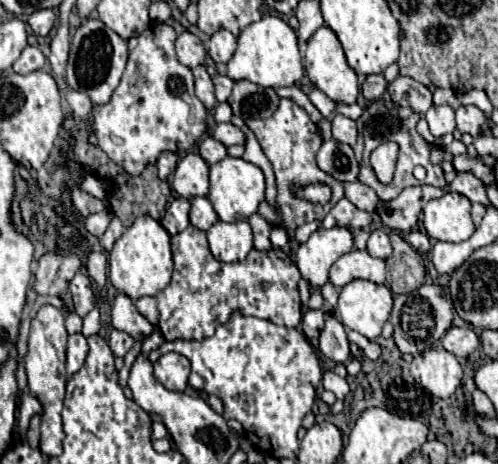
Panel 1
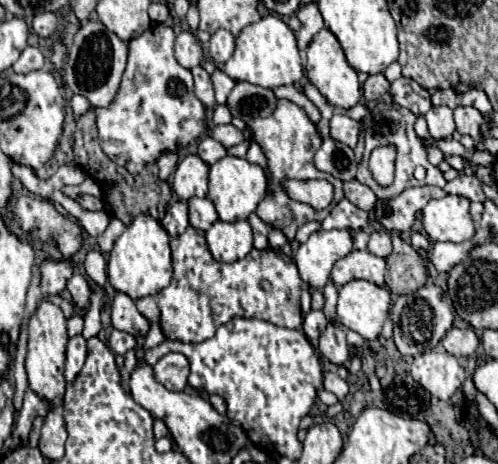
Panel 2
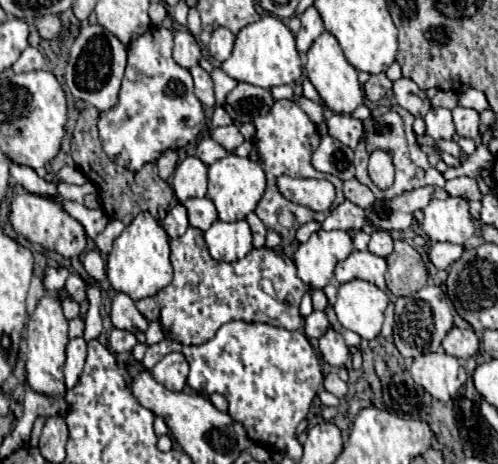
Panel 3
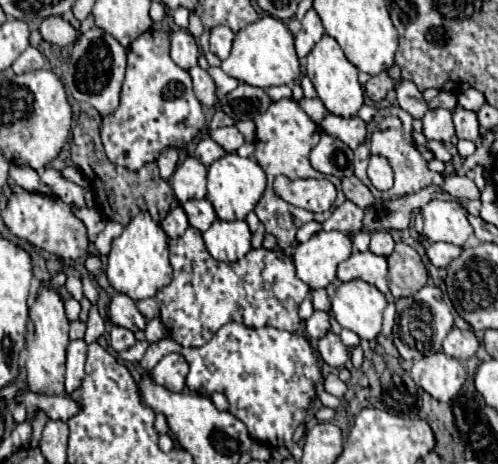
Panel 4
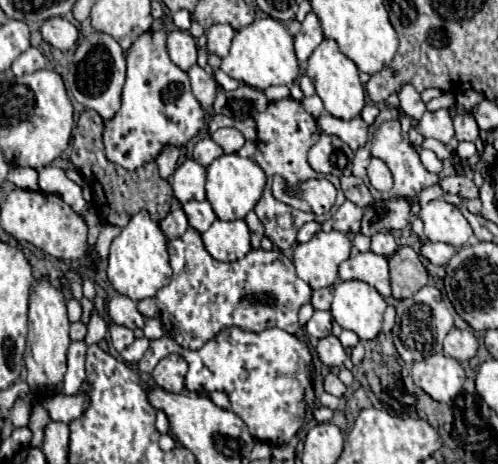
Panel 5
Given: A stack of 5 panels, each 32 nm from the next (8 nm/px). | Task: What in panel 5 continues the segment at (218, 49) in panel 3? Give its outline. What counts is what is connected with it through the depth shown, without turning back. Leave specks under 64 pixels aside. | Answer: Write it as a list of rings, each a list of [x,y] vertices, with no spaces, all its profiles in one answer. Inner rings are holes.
[[[214,24],[206,30],[206,38],[208,38],[208,52],[216,54],[220,58],[224,58],[230,50],[230,42],[234,36],[234,28],[230,24]]]

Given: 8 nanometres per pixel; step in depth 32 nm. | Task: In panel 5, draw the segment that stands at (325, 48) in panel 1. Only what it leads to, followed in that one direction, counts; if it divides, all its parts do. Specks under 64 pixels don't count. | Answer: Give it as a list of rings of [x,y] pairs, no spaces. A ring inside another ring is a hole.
[[[324,40],[316,52],[312,52],[312,56],[308,58],[308,68],[306,74],[310,76],[310,80],[314,82],[316,94],[322,98],[324,102],[324,110],[340,120],[352,120],[356,116],[360,116],[364,104],[366,104],[366,94],[364,94],[364,86],[360,82],[360,72],[356,68],[356,64],[346,58],[334,40]]]

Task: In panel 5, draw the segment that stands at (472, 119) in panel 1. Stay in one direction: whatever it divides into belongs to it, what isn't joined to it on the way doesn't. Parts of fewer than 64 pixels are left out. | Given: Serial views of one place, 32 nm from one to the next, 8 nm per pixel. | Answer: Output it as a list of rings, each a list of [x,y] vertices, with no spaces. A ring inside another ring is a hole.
[[[462,114],[462,116],[454,118],[454,132],[456,132],[458,142],[476,142],[480,138],[478,136],[478,126],[468,114]]]

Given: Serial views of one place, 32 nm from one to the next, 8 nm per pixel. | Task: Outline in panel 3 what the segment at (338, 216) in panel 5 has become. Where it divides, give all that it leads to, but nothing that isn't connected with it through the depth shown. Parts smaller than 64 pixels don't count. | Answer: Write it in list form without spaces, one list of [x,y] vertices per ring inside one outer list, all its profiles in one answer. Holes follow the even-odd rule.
[[[344,200],[340,206],[336,206],[330,216],[322,222],[324,230],[344,230],[344,232],[358,232],[364,226],[364,210],[352,204],[350,200]]]

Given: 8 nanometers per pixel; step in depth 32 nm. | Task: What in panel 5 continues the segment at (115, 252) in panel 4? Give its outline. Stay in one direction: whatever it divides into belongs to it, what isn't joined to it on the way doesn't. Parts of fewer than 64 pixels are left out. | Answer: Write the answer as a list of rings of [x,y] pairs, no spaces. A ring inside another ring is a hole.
[[[138,212],[130,218],[130,222],[122,228],[122,232],[114,238],[108,256],[108,280],[116,292],[132,298],[144,300],[154,298],[160,288],[164,288],[172,278],[172,268],[168,264],[166,236],[156,222],[150,220],[148,212]]]

